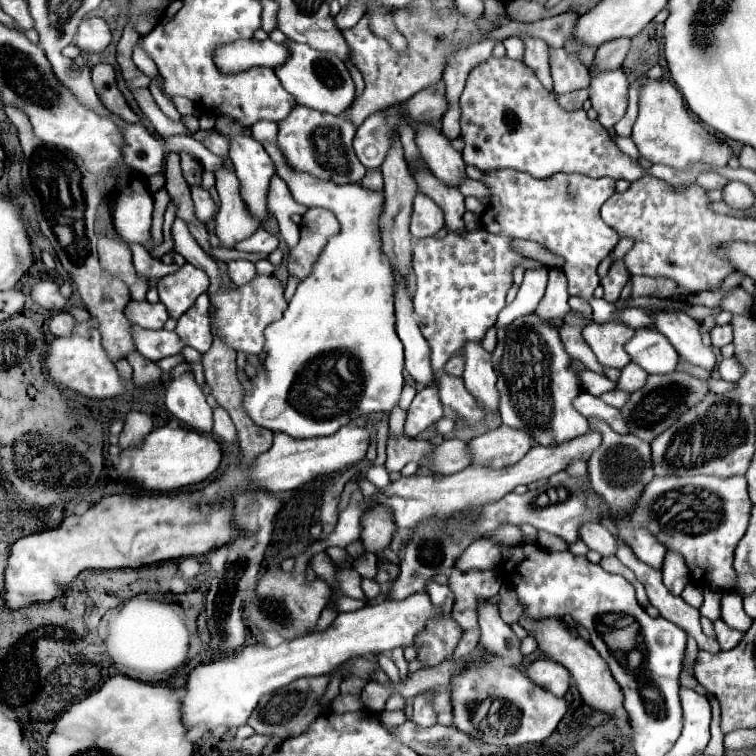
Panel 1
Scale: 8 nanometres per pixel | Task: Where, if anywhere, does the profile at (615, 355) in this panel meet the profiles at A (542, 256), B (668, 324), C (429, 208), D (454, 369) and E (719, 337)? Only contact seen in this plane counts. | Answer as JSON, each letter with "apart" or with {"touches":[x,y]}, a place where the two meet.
{"A":"apart","B":"apart","C":"apart","D":"apart","E":"apart"}

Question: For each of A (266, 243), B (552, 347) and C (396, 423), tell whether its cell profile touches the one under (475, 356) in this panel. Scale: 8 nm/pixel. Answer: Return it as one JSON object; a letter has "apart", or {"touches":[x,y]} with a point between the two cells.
{"A":"apart","B":{"touches":[496,380]},"C":"apart"}

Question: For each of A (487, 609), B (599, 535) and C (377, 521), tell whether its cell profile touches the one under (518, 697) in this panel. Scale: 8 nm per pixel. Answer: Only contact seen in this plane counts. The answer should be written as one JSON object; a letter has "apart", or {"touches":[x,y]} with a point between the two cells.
{"A":{"touches":[506,661]},"B":"apart","C":"apart"}

